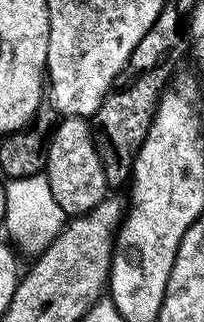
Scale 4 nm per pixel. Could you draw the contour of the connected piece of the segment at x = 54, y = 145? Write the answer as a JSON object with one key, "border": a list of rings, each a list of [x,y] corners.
{"border":[[[64,117],[57,122],[48,143],[46,174],[50,193],[54,193],[54,201],[58,201],[58,205],[68,217],[85,215],[109,194],[110,188],[102,173],[102,161],[98,157],[94,127],[87,118]]]}

